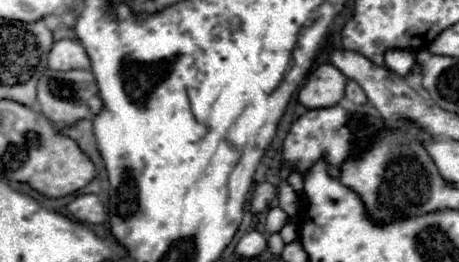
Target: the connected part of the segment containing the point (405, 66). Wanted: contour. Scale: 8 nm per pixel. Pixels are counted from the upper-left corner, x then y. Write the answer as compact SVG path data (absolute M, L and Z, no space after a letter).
M386 50L384 62L392 72L400 76L408 76L416 64L416 52L414 50Z

